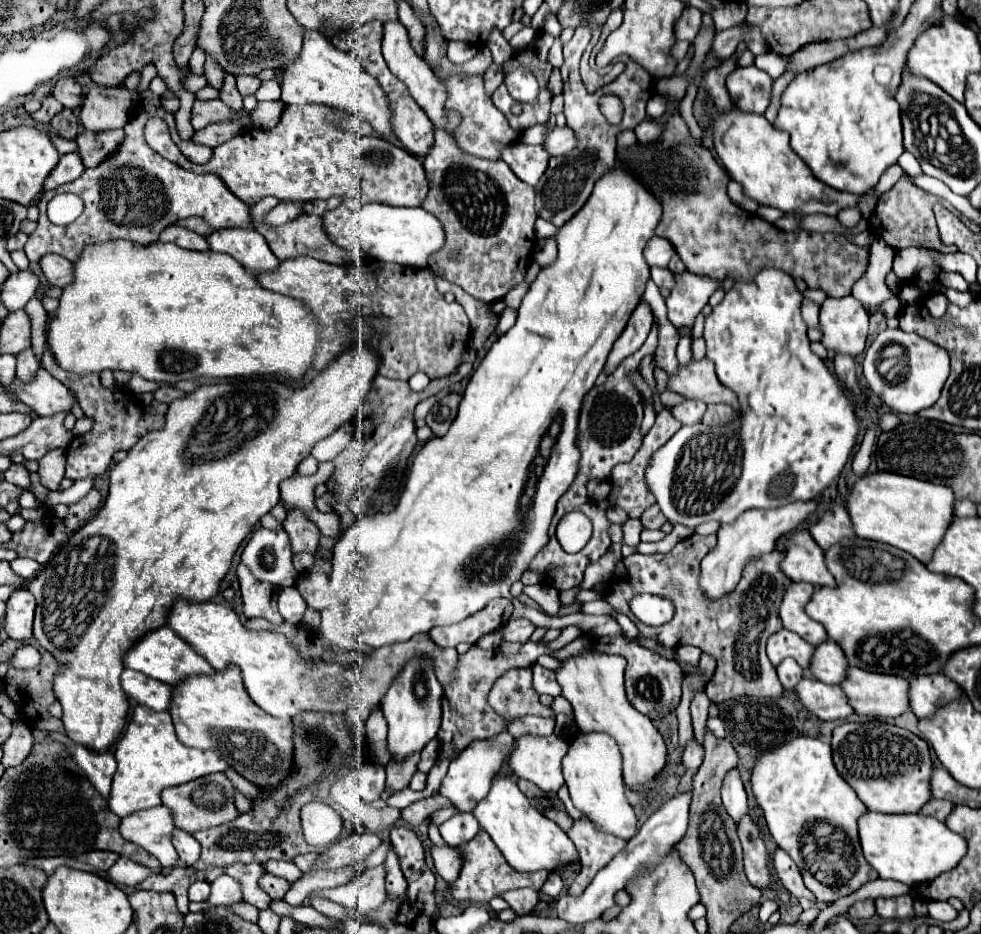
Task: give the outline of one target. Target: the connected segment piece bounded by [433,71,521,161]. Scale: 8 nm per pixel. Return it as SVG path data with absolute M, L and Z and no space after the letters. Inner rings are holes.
M433 71L435 77L445 85L447 89L447 101L445 109L453 109L461 115L461 123L455 127L451 137L469 155L497 161L501 159L501 147L517 143L521 139L521 131L513 129L505 115L493 105L491 97L485 91L483 75L465 75L465 73L453 73L453 75L441 75L441 71Z

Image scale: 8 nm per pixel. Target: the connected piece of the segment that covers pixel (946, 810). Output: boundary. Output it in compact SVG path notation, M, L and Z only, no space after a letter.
M931 799L931 801L927 801L927 803L921 807L919 813L931 815L931 817L935 817L935 819L939 819L939 821L945 821L945 817L951 813L951 809L953 809L953 803L951 803L951 801Z

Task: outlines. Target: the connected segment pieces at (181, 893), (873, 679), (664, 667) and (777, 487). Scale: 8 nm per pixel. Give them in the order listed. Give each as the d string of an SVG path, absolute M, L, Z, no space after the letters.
M173 867L169 875L155 875L155 877L147 877L143 883L135 885L135 887L123 887L119 885L119 889L123 889L125 893L131 893L135 889L153 889L153 891L171 891L177 899L177 907L183 915L187 915L187 887L191 885L191 881L199 879L197 867Z
M849 667L841 689L857 715L897 717L909 709L907 685L909 681L897 675L869 673Z
M611 635L609 641L609 651L623 655L627 659L627 669L625 669L625 689L627 689L627 699L629 703L643 715L647 715L649 711L661 711L663 707L671 705L673 709L679 705L681 699L681 681L683 681L683 673L677 667L675 661L663 659L661 655L653 653L651 649L635 643L633 639L625 637L625 635Z
M763 269L751 283L735 283L731 287L731 291L725 293L723 301L719 305L713 307L713 313L709 317L705 317L705 331L703 337L707 341L707 357L715 363L715 373L719 377L719 381L729 387L737 399L739 399L739 415L725 425L685 425L679 429L679 433L675 433L675 437L671 437L671 441L667 441L661 449L657 449L645 469L645 483L649 487L649 491L653 493L659 509L663 511L663 515L667 517L669 523L681 523L685 527L697 527L699 523L705 521L717 521L717 523L735 523L739 515L743 515L749 509L775 509L775 507L783 507L787 503L795 503L795 501L813 501L815 497L819 497L833 481L839 479L843 467L847 465L847 461L851 459L855 445L857 445L857 435L859 435L859 423L857 423L857 415L855 415L855 407L853 401L849 397L849 393L841 387L839 379L829 371L829 367L825 365L823 359L819 359L811 349L809 349L809 337L807 337L807 325L801 319L799 313L799 305L801 305L803 297L801 291L795 287L793 279L787 277L787 273L777 271L777 269Z

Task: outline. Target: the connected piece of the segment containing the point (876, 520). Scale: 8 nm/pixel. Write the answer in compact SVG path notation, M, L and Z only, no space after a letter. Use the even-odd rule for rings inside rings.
M875 471L855 481L847 497L847 511L857 537L889 543L927 565L935 545L943 539L943 533L953 519L953 499L955 495L947 487L899 473Z

